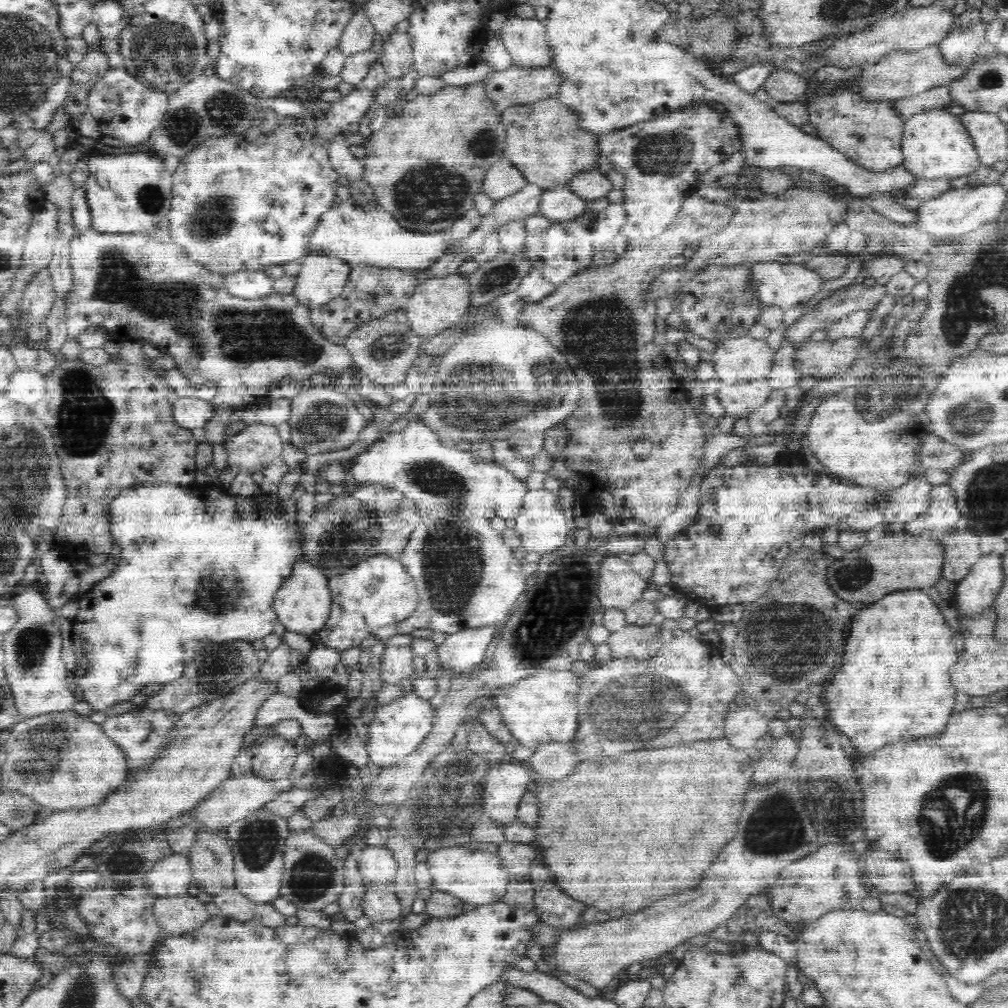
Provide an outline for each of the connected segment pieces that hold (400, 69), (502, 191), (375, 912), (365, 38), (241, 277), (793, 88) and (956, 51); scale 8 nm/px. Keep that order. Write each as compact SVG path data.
M394 30L392 36L383 40L383 55L378 58L386 67L388 79L402 77L413 65L413 46L410 36Z
M507 156L492 164L483 182L483 192L495 201L516 194L528 184L524 173Z
M370 886L363 901L363 916L371 922L397 921L402 913L400 898L391 886Z
M360 8L348 26L338 44L338 48L346 54L370 51L374 44L374 28L364 8Z
M240 271L224 276L223 285L235 297L258 298L275 292L275 281L262 271Z
M773 69L763 86L771 102L796 102L806 90L806 81L796 76L796 73Z
M978 22L962 29L954 30L939 42L940 50L946 60L953 62L970 62L970 56L974 56L976 48L987 42L990 22Z

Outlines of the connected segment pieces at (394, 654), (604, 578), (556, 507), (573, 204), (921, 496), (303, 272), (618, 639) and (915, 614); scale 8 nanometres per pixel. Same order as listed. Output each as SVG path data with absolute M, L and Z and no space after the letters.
M408 645L403 647L387 646L380 657L380 681L386 684L400 684L413 673L413 653Z
M618 556L606 558L602 562L599 580L599 601L601 610L624 610L642 600L649 582L635 573L628 561Z
M529 490L524 498L524 506L514 522L516 522L516 532L520 534L522 546L528 552L536 552L536 554L546 554L560 549L560 546L566 544L566 538L570 532L564 508L561 506L561 498L550 490Z
M568 184L545 188L539 212L561 223L571 221L588 211L588 200L576 194Z
M926 476L913 477L908 484L893 490L886 499L888 505L881 512L888 523L907 523L916 515L926 511L932 502L932 489Z
M312 249L302 260L293 295L305 305L314 325L322 324L320 306L342 294L352 264L342 258Z
M656 625L634 626L612 632L606 644L612 653L613 660L630 661L652 658L662 647L661 627Z
M909 590L887 594L888 598L856 614L849 628L842 668L822 692L822 703L829 710L827 726L848 738L858 738L850 742L862 754L874 754L894 742L936 740L946 730L948 718L954 712L958 690L949 674L956 664L958 652L946 620L936 610L932 599L922 592Z

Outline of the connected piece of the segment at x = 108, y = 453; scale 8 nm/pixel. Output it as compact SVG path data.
M78 359L64 360L57 365L50 373L46 374L45 378L45 396L34 406L34 412L40 416L40 420L48 426L48 430L52 432L54 438L54 446L60 458L60 468L66 480L66 504L64 504L64 514L62 514L62 522L58 524L64 530L64 538L68 544L88 544L88 552L96 552L98 554L109 554L112 550L112 536L110 536L110 528L108 528L108 506L110 500L124 488L134 486L138 482L170 482L172 484L191 484L195 478L197 471L194 464L194 456L196 456L196 447L198 442L192 435L192 429L184 429L184 427L176 423L173 415L174 402L178 399L176 392L172 388L168 388L160 378L154 376L154 372L150 372L144 364L129 364L124 360L109 362L104 365L94 365L90 362L84 362Z

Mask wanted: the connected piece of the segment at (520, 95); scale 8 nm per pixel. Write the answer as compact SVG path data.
M552 64L546 66L516 66L508 65L501 71L490 73L487 78L487 93L496 101L509 99L513 104L526 104L544 97L557 95L565 78Z

